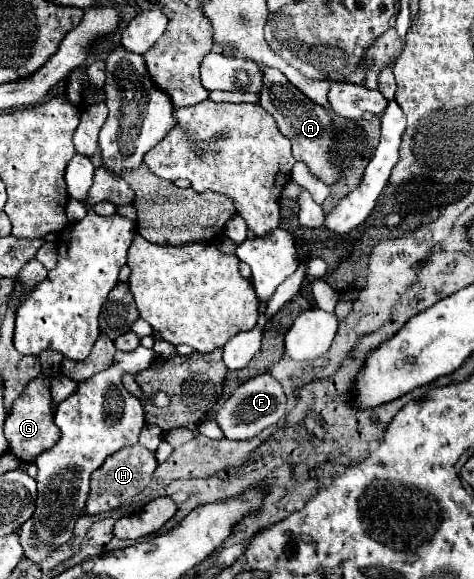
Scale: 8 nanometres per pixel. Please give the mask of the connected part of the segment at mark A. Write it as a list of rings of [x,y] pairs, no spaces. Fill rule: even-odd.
[[[261,67],[261,73],[263,73],[263,87],[259,93],[259,99],[261,99],[259,103],[265,111],[273,115],[273,119],[279,125],[279,131],[291,139],[293,157],[297,161],[307,163],[309,171],[315,177],[319,177],[323,183],[333,185],[341,177],[341,171],[331,163],[331,157],[329,157],[329,143],[333,139],[329,111],[305,99],[305,95],[301,95],[301,91],[297,91],[297,87],[293,87],[285,79],[285,75],[281,75],[281,71],[271,67]]]

